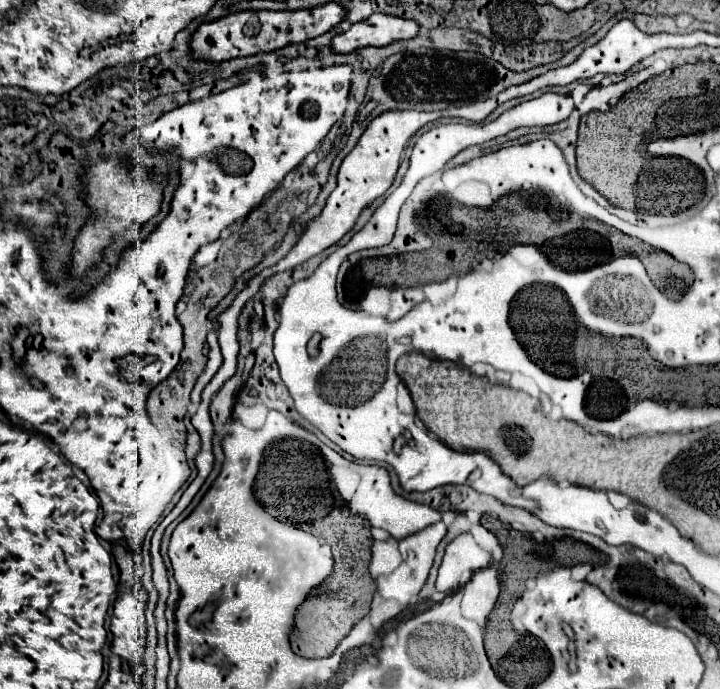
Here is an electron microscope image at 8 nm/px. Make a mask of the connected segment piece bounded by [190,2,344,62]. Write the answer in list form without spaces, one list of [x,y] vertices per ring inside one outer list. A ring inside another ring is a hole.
[[[328,2],[318,8],[310,10],[294,10],[294,12],[272,12],[272,10],[258,10],[258,12],[238,12],[226,18],[218,18],[212,22],[204,22],[198,26],[194,36],[190,38],[192,58],[208,60],[208,62],[224,62],[240,56],[254,56],[258,52],[272,52],[284,48],[292,42],[306,42],[312,40],[330,28],[334,28],[344,18],[342,6]]]

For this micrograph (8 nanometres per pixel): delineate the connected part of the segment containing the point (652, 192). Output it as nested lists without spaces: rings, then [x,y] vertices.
[[[664,72],[636,86],[624,94],[616,106],[606,112],[590,112],[580,120],[578,134],[578,172],[614,206],[628,210],[642,210],[650,214],[676,214],[682,212],[704,196],[700,168],[684,158],[654,156],[646,150],[646,132],[656,126],[656,112],[662,102],[680,96],[682,82],[678,74]]]

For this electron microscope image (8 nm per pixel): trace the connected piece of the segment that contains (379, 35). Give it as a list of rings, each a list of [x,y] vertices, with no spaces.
[[[372,14],[370,18],[352,24],[346,32],[332,38],[334,54],[350,54],[366,46],[388,46],[396,40],[408,40],[418,34],[414,20],[396,18],[388,14]]]

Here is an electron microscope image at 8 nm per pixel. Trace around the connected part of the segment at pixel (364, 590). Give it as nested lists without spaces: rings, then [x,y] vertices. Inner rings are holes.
[[[344,512],[344,516],[338,516],[338,520],[334,520],[334,516],[328,514],[316,522],[302,522],[302,524],[314,526],[306,530],[332,544],[334,570],[328,576],[328,580],[322,582],[314,590],[314,594],[306,596],[306,600],[296,610],[296,616],[294,616],[296,628],[292,628],[290,632],[290,644],[298,656],[324,658],[324,656],[330,656],[340,644],[340,640],[352,630],[352,626],[370,612],[372,596],[376,592],[376,582],[368,572],[372,534],[370,534],[370,524],[366,526],[364,518],[352,516],[350,512]]]

